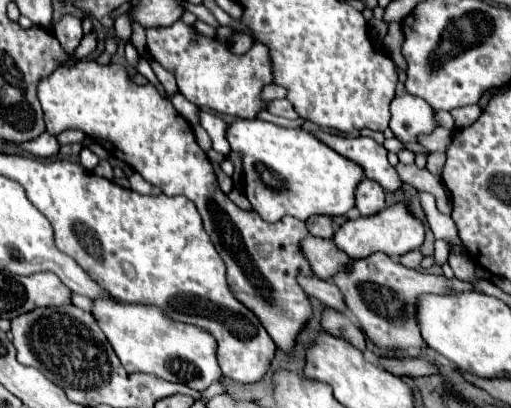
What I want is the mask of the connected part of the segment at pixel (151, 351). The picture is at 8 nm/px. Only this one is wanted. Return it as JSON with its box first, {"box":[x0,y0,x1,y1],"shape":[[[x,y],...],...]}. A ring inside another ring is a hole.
{"box":[92,299,222,391],"shape":[[[94,299],[92,315],[102,327],[114,353],[128,373],[148,373],[164,381],[184,383],[194,391],[204,391],[222,375],[216,361],[216,343],[210,333],[194,325],[184,325],[168,319],[158,307],[142,303],[120,303],[114,299]]]}

